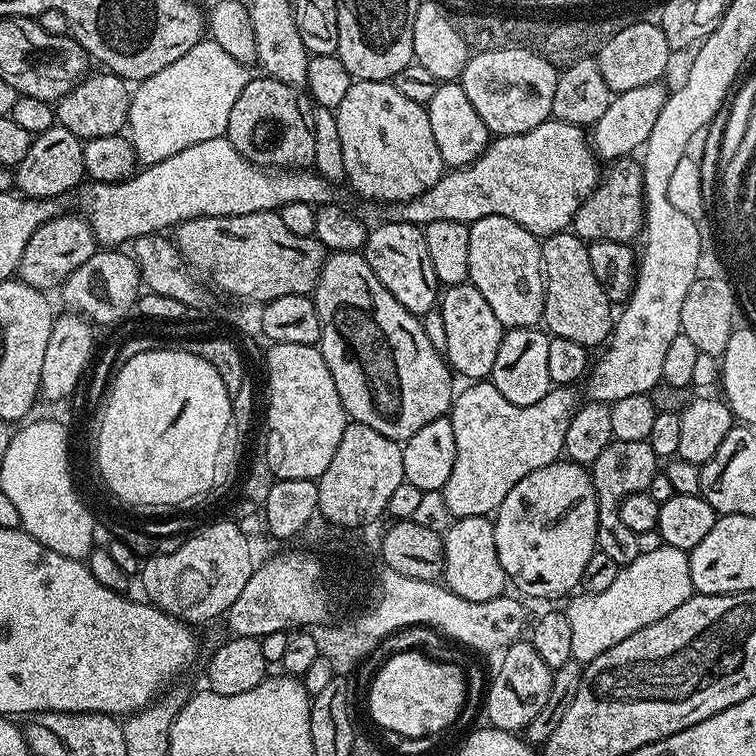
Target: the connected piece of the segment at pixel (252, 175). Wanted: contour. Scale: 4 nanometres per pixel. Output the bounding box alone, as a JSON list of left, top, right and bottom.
[79,135,337,246]

